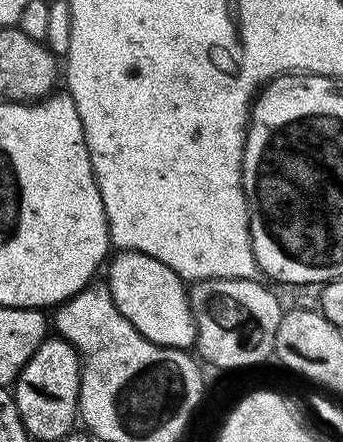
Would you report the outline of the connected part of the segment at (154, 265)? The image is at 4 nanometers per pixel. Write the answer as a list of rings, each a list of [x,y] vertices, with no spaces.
[[[118,250],[116,254],[107,263],[107,286],[115,301],[115,309],[119,309],[119,313],[123,313],[147,341],[160,347],[189,351],[197,341],[197,322],[189,304],[186,280],[163,265],[163,261],[147,257],[147,253]]]

